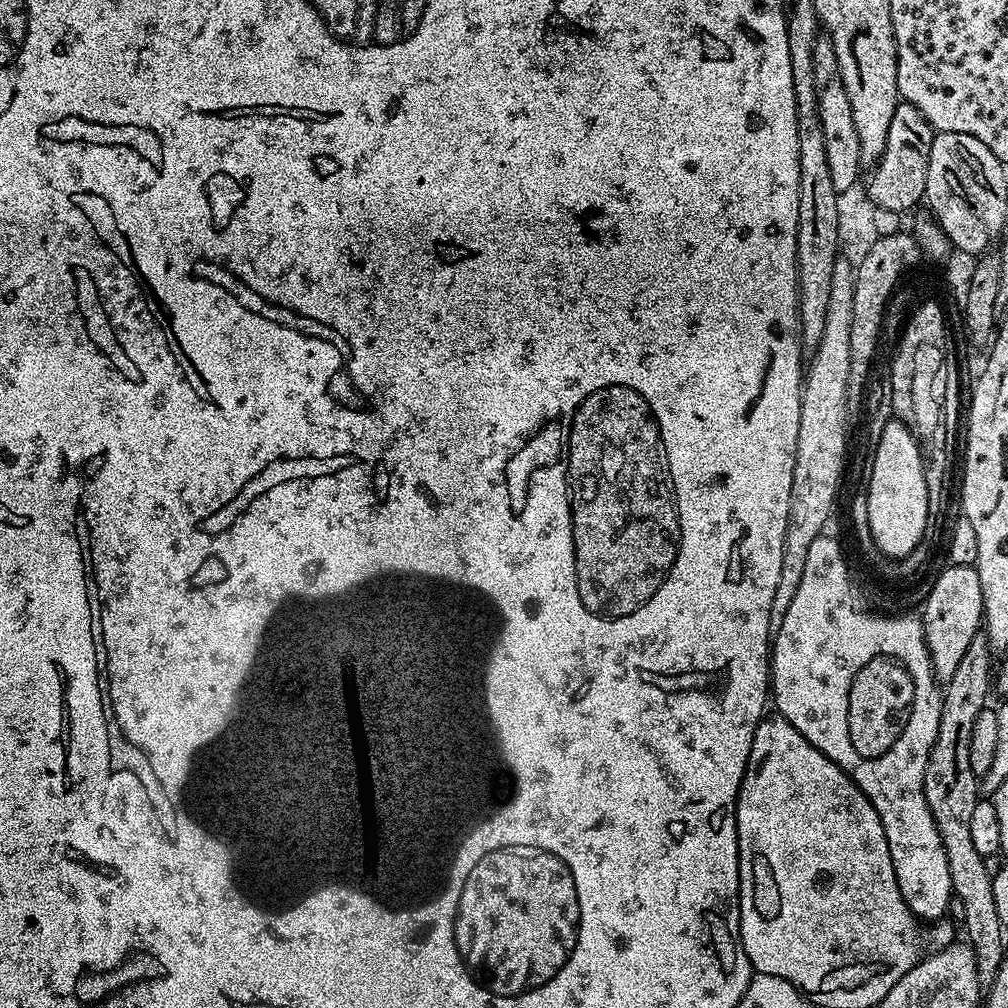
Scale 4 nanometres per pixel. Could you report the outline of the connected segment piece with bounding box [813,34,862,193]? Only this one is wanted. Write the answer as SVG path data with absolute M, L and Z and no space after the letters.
M820 34L813 44L813 70L814 70L814 94L818 94L818 118L822 122L822 139L826 142L826 163L830 166L830 179L834 182L834 190L836 193L846 190L852 184L857 183L861 179L860 171L862 171L862 146L858 142L858 129L854 127L854 110L850 110L850 98L846 95L846 86L842 86L842 72L838 70L838 58L834 55L834 42L830 42L830 38L826 34Z

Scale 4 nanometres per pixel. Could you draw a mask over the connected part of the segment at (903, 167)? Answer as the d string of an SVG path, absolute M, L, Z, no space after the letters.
M901 101L890 120L886 148L877 160L873 169L875 172L866 180L868 196L875 207L906 214L906 211L923 201L934 136L935 131L926 122L925 116L912 103Z

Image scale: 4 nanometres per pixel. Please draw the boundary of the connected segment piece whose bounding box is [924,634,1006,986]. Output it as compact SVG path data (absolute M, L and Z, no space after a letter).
M982 634L976 635L958 661L954 674L946 681L940 697L940 721L938 738L930 750L924 775L924 793L930 806L930 814L938 826L942 846L946 850L946 862L950 862L950 878L955 899L960 900L964 911L964 932L970 945L981 985L990 986L1006 958L1004 932L1006 925L998 918L994 903L992 875L989 861L974 847L970 834L970 813L978 799L978 778L970 770L970 734L974 734L974 718L989 707L988 691L994 688L994 658L988 640Z

